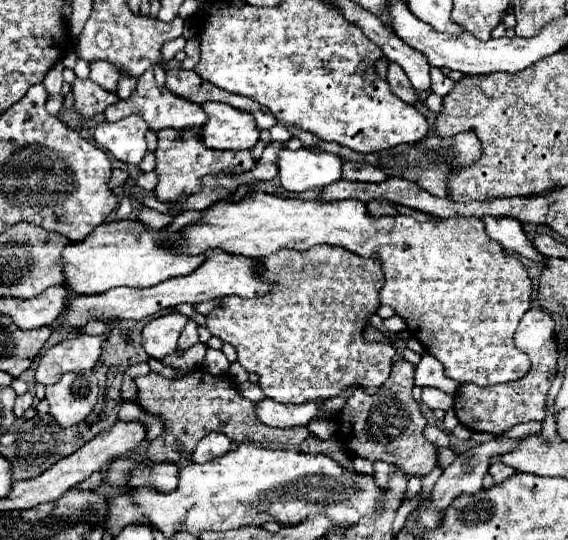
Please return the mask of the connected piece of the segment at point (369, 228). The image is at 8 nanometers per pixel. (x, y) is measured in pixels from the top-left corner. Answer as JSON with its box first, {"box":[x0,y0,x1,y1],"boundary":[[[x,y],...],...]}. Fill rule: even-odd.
{"box":[181,194,531,386],"boundary":[[[253,194],[251,198],[245,198],[241,202],[227,202],[227,200],[221,200],[217,204],[213,204],[205,218],[197,224],[191,224],[191,226],[185,226],[183,228],[183,238],[181,238],[181,244],[185,244],[185,252],[205,252],[205,248],[223,248],[227,252],[233,252],[233,254],[247,254],[247,256],[269,256],[273,252],[279,252],[281,248],[287,248],[287,250],[309,250],[311,246],[317,246],[317,244],[331,244],[331,246],[343,246],[355,254],[361,254],[363,258],[373,258],[373,254],[379,256],[379,262],[385,273],[385,283],[379,294],[381,296],[381,304],[387,304],[395,310],[395,314],[399,314],[405,324],[407,324],[407,330],[413,338],[417,338],[427,352],[431,352],[443,366],[445,366],[445,374],[457,382],[473,382],[477,386],[491,386],[491,384],[501,384],[501,382],[511,382],[511,380],[519,380],[521,376],[525,376],[525,372],[529,370],[529,358],[527,354],[523,354],[521,350],[517,350],[515,342],[513,342],[513,334],[517,330],[517,324],[519,320],[523,318],[523,314],[531,308],[531,278],[527,276],[527,270],[525,266],[513,258],[513,256],[507,256],[505,250],[501,248],[501,244],[493,242],[487,238],[485,234],[485,226],[479,218],[463,218],[463,216],[453,216],[453,218],[433,218],[433,220],[425,220],[425,222],[417,222],[413,216],[383,216],[379,220],[373,220],[369,214],[367,214],[367,208],[363,202],[359,200],[341,200],[341,202],[333,202],[333,204],[323,204],[319,200],[297,200],[297,198],[279,198],[279,196],[271,196],[271,194]]]}

